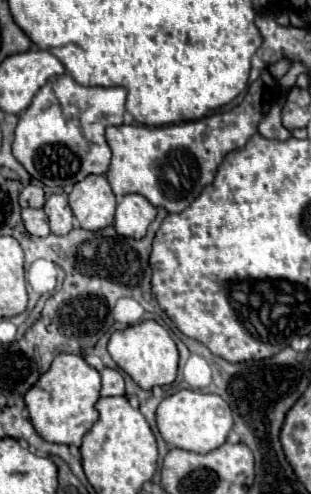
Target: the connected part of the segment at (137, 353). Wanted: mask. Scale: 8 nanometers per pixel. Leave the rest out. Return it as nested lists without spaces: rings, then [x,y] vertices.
[[[142,321],[122,331],[114,331],[108,341],[108,353],[142,389],[152,389],[154,385],[170,385],[176,379],[178,347],[168,331],[156,321]]]

